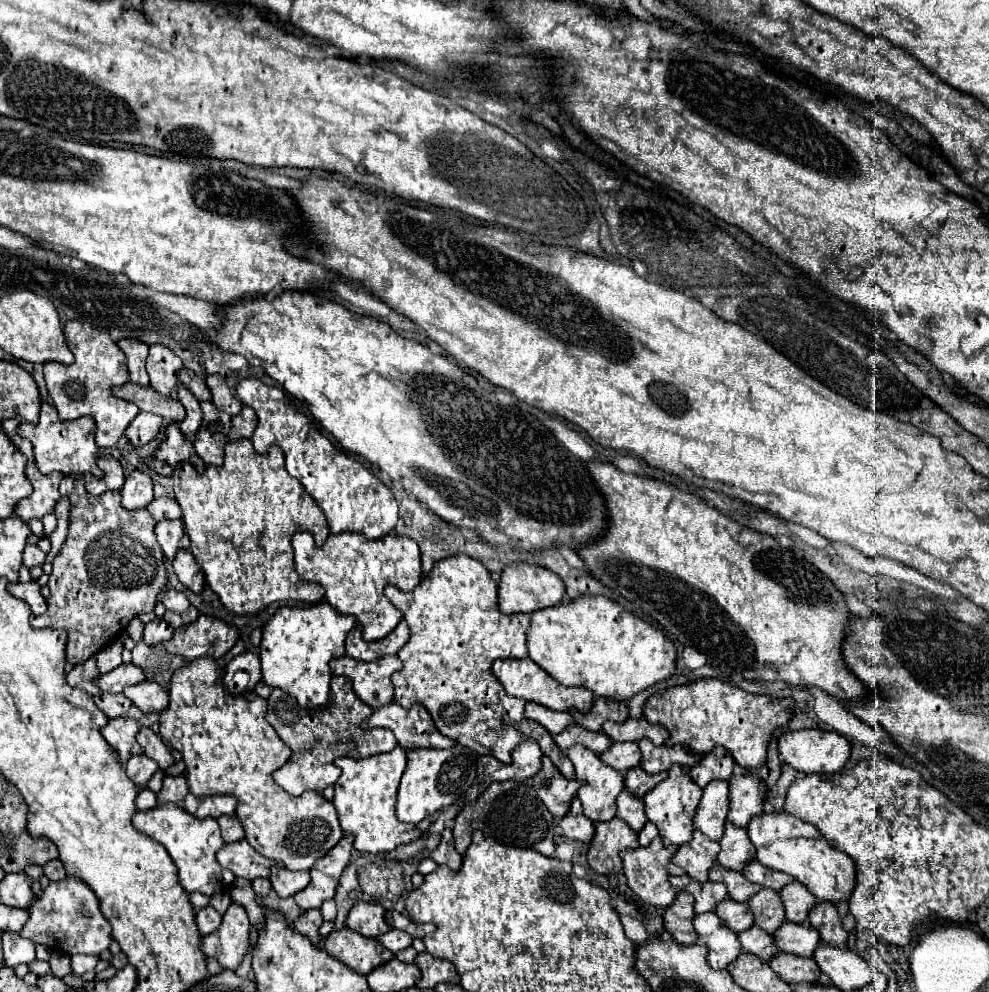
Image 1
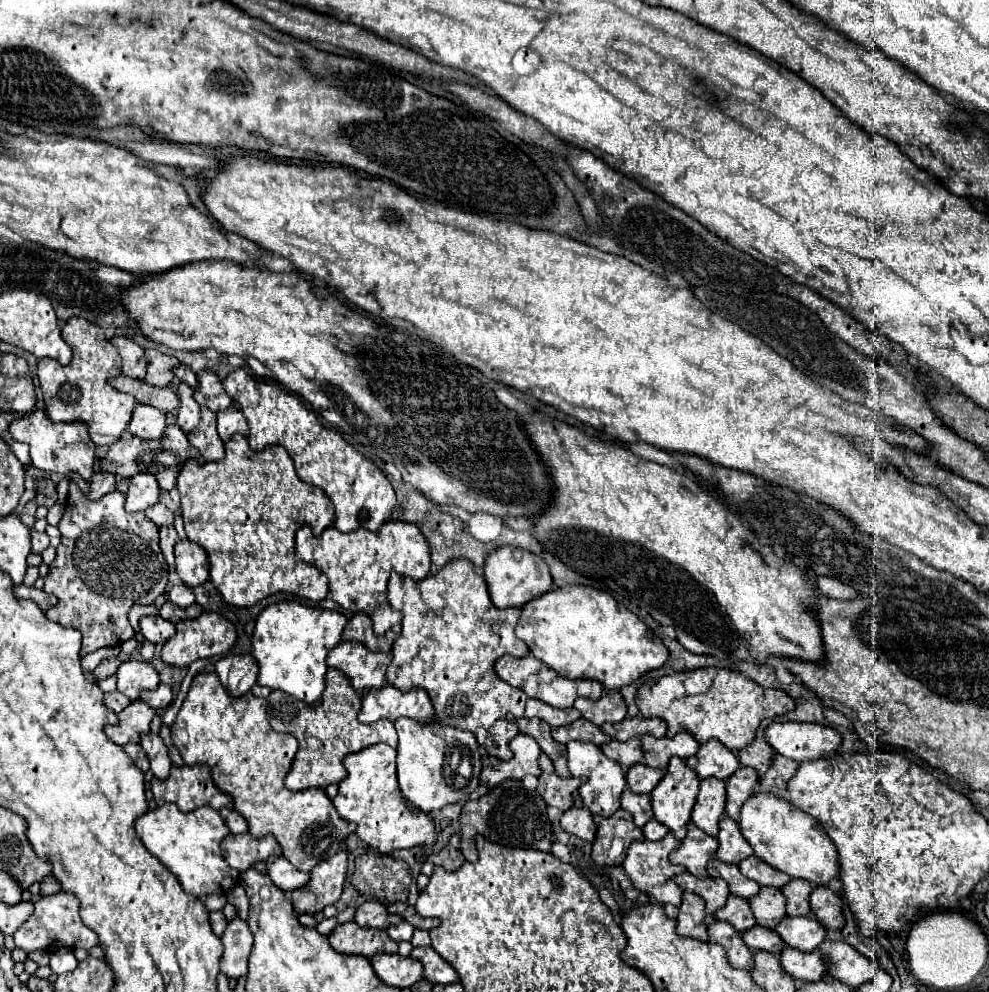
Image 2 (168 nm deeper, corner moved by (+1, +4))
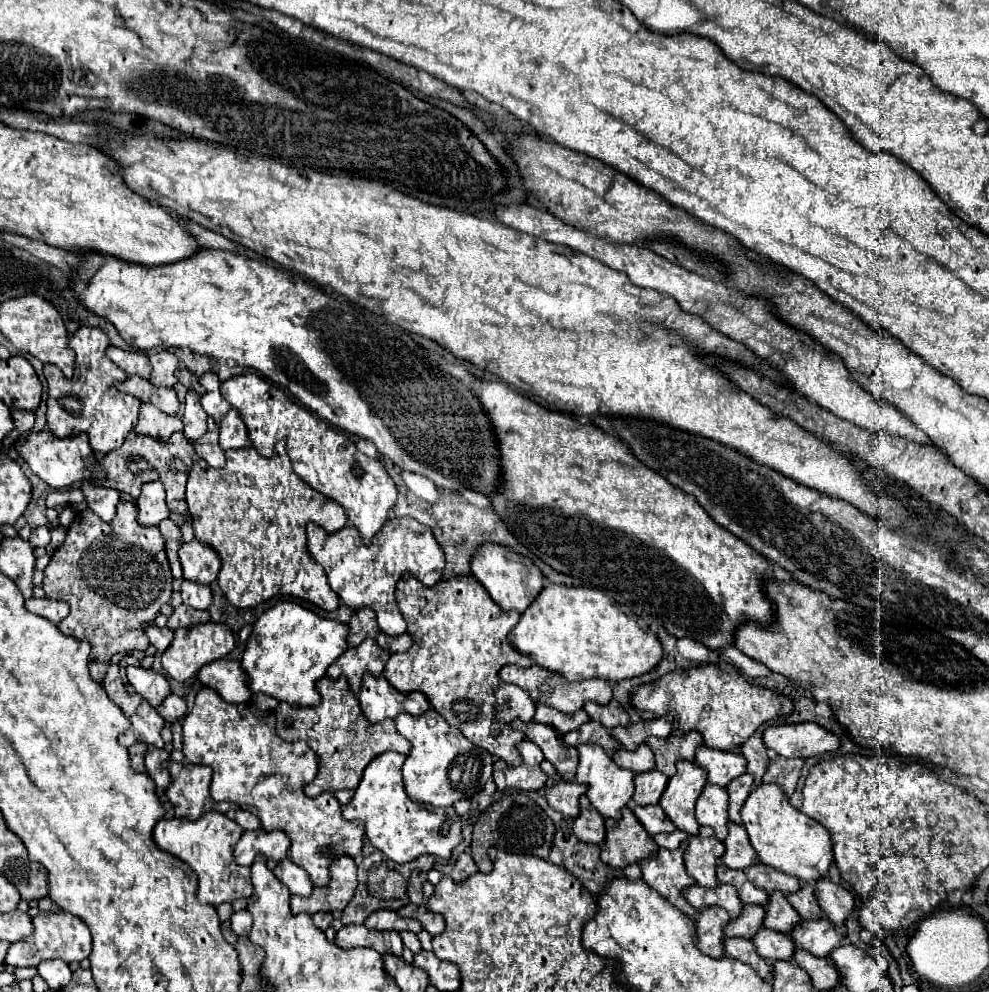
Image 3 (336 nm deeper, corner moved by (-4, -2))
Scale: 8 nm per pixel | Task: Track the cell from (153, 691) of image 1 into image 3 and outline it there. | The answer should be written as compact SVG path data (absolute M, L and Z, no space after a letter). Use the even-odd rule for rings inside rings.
M170 694L156 710L158 710L158 714L162 714L162 718L166 722L176 722L186 716L186 702L184 702L184 698Z

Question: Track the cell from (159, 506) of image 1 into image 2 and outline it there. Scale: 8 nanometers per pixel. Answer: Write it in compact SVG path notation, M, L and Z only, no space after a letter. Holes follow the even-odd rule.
M153 504L145 510L145 516L155 522L157 526L173 526L173 520L175 520L175 514L165 506L165 504Z

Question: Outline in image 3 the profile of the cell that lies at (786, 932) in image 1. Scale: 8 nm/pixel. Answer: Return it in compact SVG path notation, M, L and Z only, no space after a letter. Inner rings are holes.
M812 918L812 920L802 920L794 928L792 940L794 940L796 948L802 948L814 956L824 958L834 948L840 946L842 934L828 918Z

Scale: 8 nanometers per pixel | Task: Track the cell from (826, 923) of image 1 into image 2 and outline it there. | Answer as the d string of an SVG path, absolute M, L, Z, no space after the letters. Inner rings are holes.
M817 886L813 890L811 896L811 912L813 916L829 930L843 930L845 926L845 918L843 918L843 910L841 910L843 902L837 894L833 894L827 886Z

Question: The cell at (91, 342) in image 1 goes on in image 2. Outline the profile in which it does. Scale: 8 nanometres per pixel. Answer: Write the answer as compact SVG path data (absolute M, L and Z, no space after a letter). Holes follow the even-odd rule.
M69 318L63 324L63 340L73 350L73 358L67 366L53 358L39 360L37 376L43 390L45 412L53 422L85 422L89 426L89 436L97 446L111 446L127 428L135 406L133 396L109 386L109 380L121 374L121 356L105 338L103 328L85 318Z

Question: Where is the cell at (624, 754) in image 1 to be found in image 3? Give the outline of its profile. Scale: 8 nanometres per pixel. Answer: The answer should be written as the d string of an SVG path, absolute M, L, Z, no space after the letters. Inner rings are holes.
M646 744L638 746L638 750L624 750L624 748L620 748L620 750L614 752L612 760L620 768L632 770L634 774L654 770L654 754L652 754L652 750Z

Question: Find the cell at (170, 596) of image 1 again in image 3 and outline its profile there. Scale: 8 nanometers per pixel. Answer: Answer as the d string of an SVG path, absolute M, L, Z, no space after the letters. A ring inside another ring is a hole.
M184 580L182 582L182 598L184 598L186 606L192 606L196 610L206 610L212 604L212 590L206 584Z

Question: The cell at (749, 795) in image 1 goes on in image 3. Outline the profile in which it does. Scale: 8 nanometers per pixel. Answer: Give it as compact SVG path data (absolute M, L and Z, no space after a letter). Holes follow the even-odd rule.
M742 774L738 778L734 778L726 790L730 794L730 804L728 804L728 814L730 814L730 820L736 822L736 824L742 824L740 820L740 810L744 806L744 800L746 796L752 792L752 786L754 786L754 778L752 774Z

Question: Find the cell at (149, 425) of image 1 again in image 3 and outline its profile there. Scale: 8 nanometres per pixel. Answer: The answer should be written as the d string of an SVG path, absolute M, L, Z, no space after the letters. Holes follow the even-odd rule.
M142 404L136 430L138 430L138 434L148 434L158 440L168 440L174 432L184 430L184 424L182 424L180 416L170 416L162 410L158 410L156 406Z

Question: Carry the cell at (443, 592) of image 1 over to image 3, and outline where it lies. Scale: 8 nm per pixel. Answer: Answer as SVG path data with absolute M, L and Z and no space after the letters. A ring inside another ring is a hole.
M408 574L398 582L396 598L408 622L412 646L406 652L390 654L384 666L386 680L400 692L418 690L426 694L432 708L472 744L510 766L518 766L518 744L524 740L524 732L516 732L512 720L532 720L534 700L520 686L502 682L498 672L506 664L534 664L530 656L514 650L508 642L508 634L518 624L520 614L498 608L474 576L442 580L428 588Z

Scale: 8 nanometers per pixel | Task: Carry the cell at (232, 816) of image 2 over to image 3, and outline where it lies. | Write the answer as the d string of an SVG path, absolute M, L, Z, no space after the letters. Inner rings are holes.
M236 810L236 812L232 812L232 820L238 822L244 830L256 830L256 828L260 828L260 820L252 812L248 812L248 810Z

